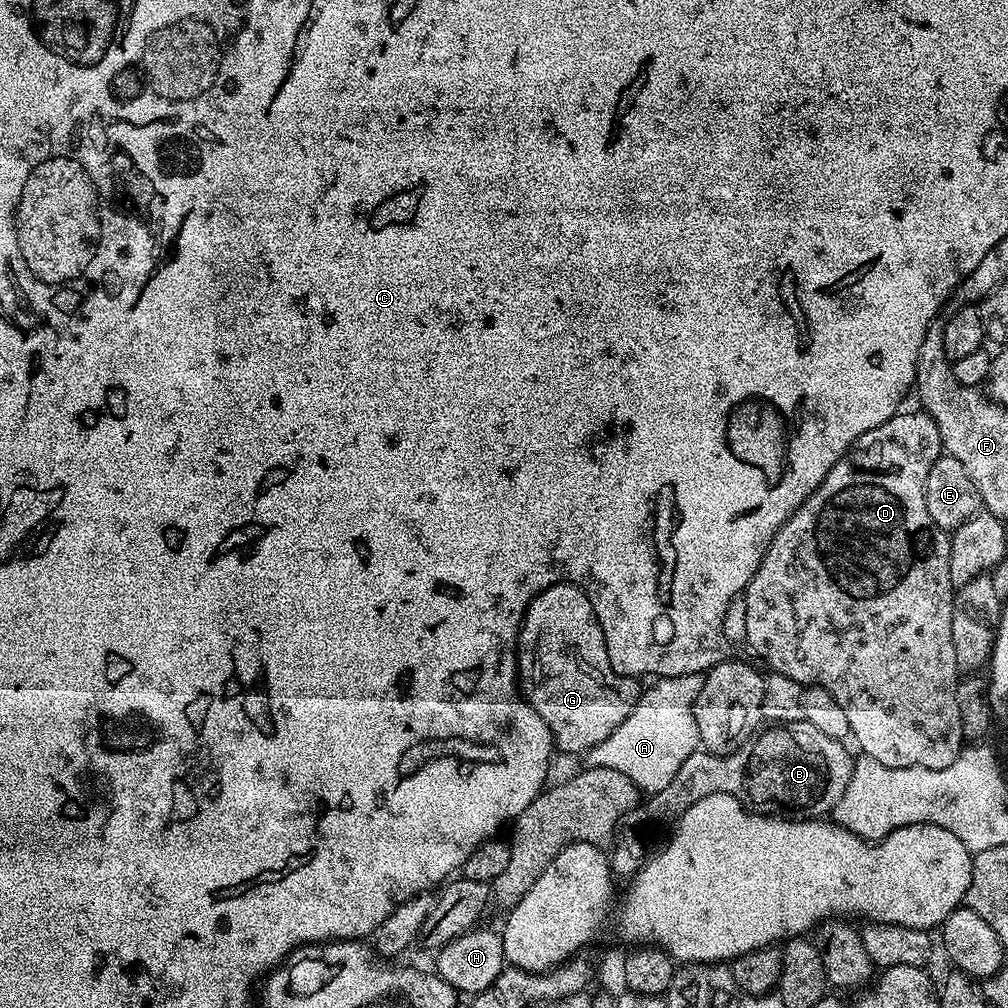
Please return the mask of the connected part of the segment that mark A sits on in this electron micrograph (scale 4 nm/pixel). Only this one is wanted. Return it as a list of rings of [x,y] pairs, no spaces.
[[[701,674],[685,676],[665,676],[643,689],[640,700],[630,710],[626,722],[606,738],[606,742],[598,742],[586,754],[591,767],[616,770],[630,778],[630,782],[641,793],[655,794],[670,786],[674,774],[690,754],[700,748],[698,726],[694,722],[694,702],[704,685]]]

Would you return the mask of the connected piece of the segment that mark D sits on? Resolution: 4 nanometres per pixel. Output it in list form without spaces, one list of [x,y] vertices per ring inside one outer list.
[[[901,411],[882,422],[882,426],[866,430],[866,434],[856,439],[851,449],[832,467],[830,474],[826,474],[818,490],[814,490],[814,494],[806,498],[804,505],[780,527],[754,578],[750,578],[748,587],[742,593],[746,602],[744,640],[769,664],[767,667],[771,671],[786,674],[786,678],[794,678],[794,682],[805,686],[822,686],[822,690],[835,698],[850,721],[851,739],[856,739],[863,755],[874,758],[874,762],[882,762],[882,766],[887,768],[942,770],[960,756],[960,749],[965,747],[966,739],[956,697],[958,669],[952,633],[954,589],[950,582],[950,536],[936,525],[934,518],[930,518],[930,510],[926,510],[926,478],[930,474],[930,466],[934,466],[934,462],[942,454],[942,445],[936,423],[927,412],[915,411]]]

